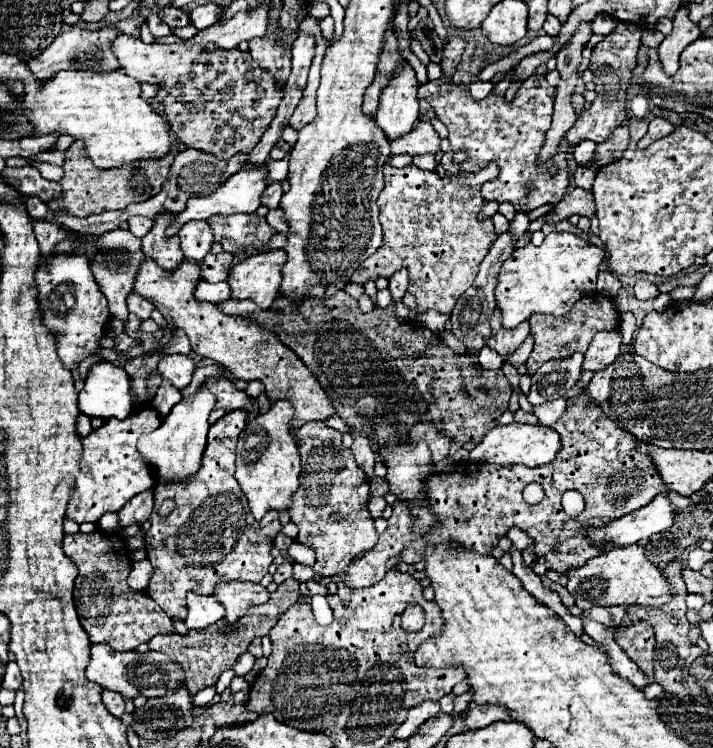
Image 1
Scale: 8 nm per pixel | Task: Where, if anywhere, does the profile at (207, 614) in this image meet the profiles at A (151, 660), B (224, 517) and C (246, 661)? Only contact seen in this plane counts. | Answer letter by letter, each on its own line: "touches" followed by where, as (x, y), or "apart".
A: apart
B: touches (185, 599)
C: apart

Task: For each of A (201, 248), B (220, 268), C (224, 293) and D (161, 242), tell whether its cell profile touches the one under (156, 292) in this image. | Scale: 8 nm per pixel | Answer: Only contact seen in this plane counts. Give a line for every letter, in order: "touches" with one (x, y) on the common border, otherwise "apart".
A: touches (192, 260)
B: touches (200, 271)
C: touches (202, 300)
D: touches (160, 265)

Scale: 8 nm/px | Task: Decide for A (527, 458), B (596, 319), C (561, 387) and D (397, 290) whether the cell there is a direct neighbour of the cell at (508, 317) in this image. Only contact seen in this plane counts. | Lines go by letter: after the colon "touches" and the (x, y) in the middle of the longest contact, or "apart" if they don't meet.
A: apart
B: touches (562, 315)
C: apart
D: apart

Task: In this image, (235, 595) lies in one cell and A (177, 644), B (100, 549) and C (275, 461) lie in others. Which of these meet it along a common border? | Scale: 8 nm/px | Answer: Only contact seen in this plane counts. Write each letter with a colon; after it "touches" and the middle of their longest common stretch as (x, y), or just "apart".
A: touches (246, 611)
B: apart
C: apart

